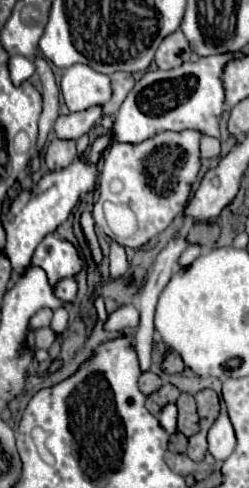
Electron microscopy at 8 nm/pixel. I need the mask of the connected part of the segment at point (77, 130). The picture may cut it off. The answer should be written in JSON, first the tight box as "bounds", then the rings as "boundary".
{"bounds":[55,105,103,139],"boundary":[[[95,105],[89,107],[81,113],[69,113],[69,115],[59,115],[55,121],[55,133],[61,139],[79,139],[83,133],[89,133],[89,129],[99,121],[103,107]]]}

